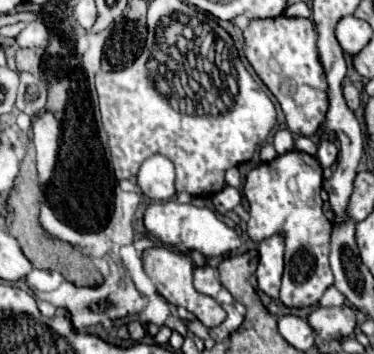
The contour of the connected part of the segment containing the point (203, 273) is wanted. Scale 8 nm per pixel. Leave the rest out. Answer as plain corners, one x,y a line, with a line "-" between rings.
196,266
194,268
194,288
202,294
208,296
216,296
218,290
222,288
220,280
218,280
218,272
212,266

